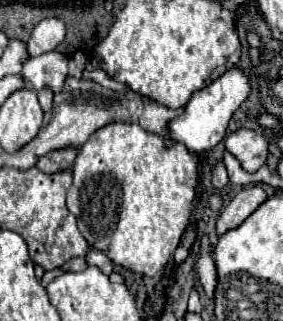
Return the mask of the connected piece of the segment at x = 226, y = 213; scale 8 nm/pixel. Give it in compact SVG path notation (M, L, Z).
M245 186L221 212L217 220L217 232L225 234L227 230L233 230L243 224L245 218L249 218L263 202L267 200L267 194L259 186Z

